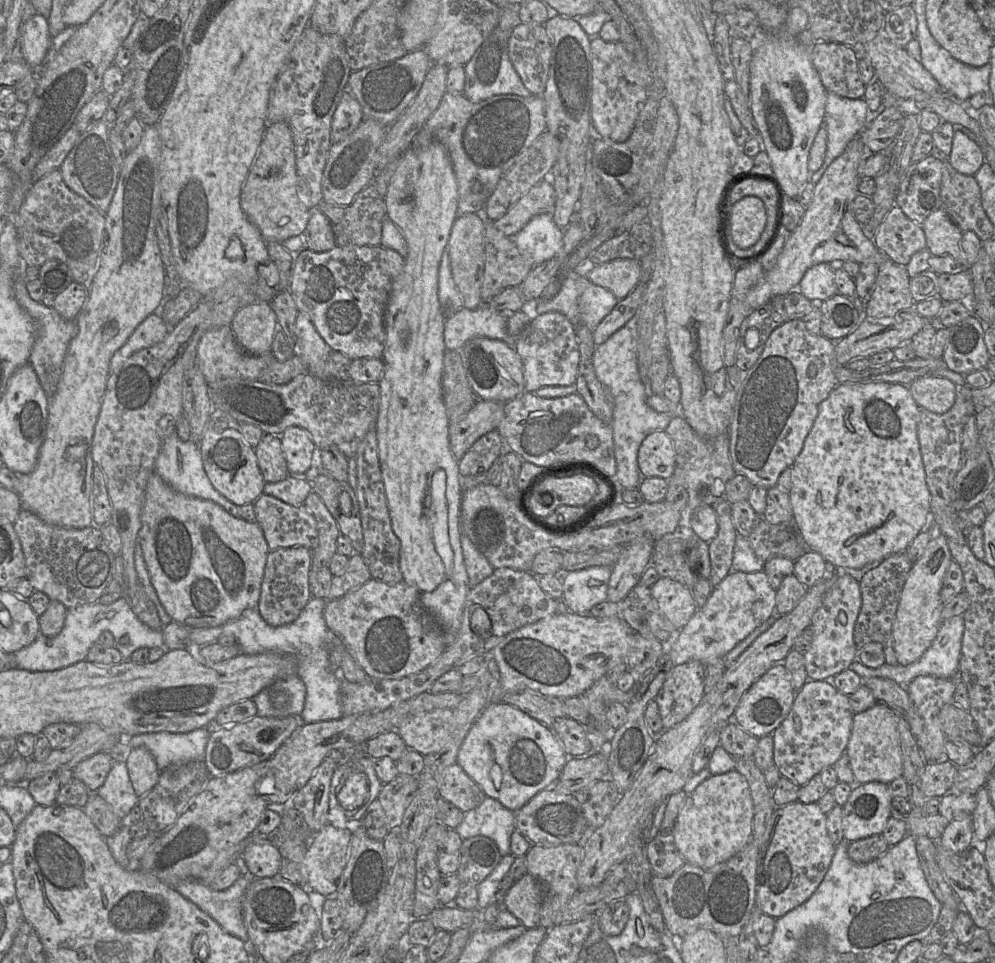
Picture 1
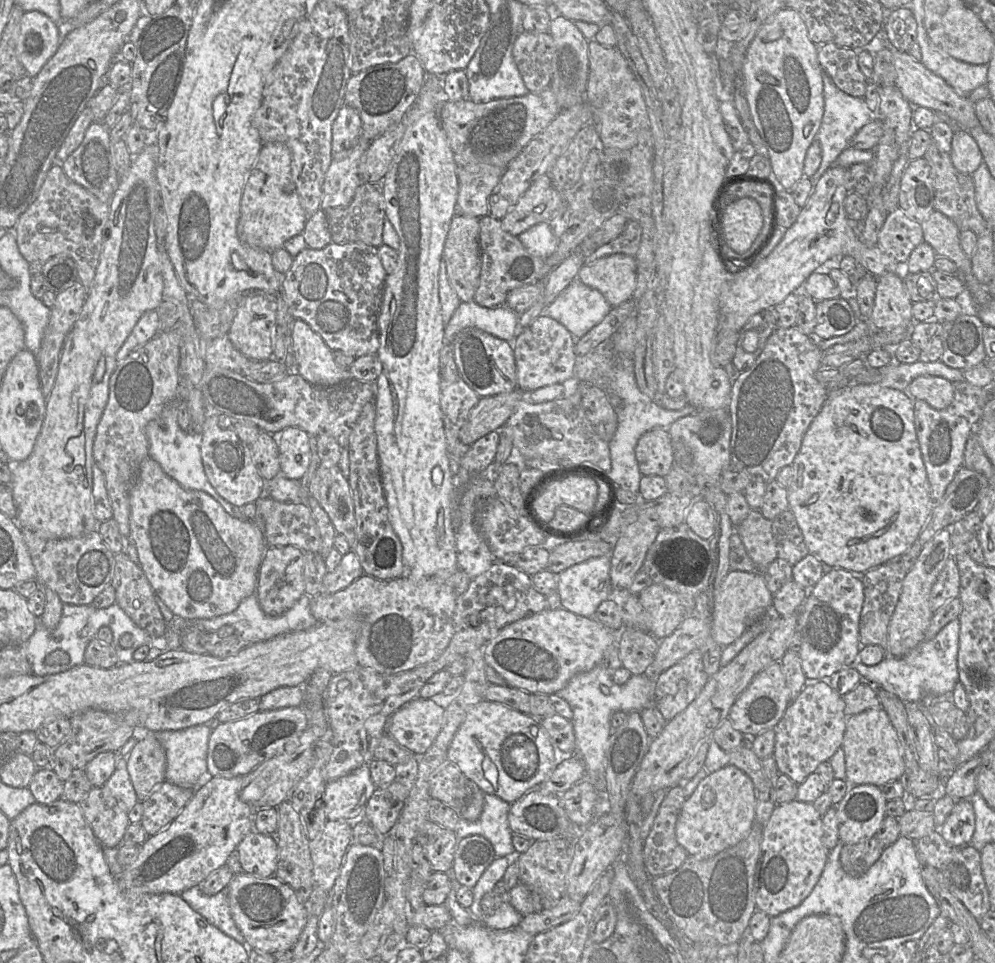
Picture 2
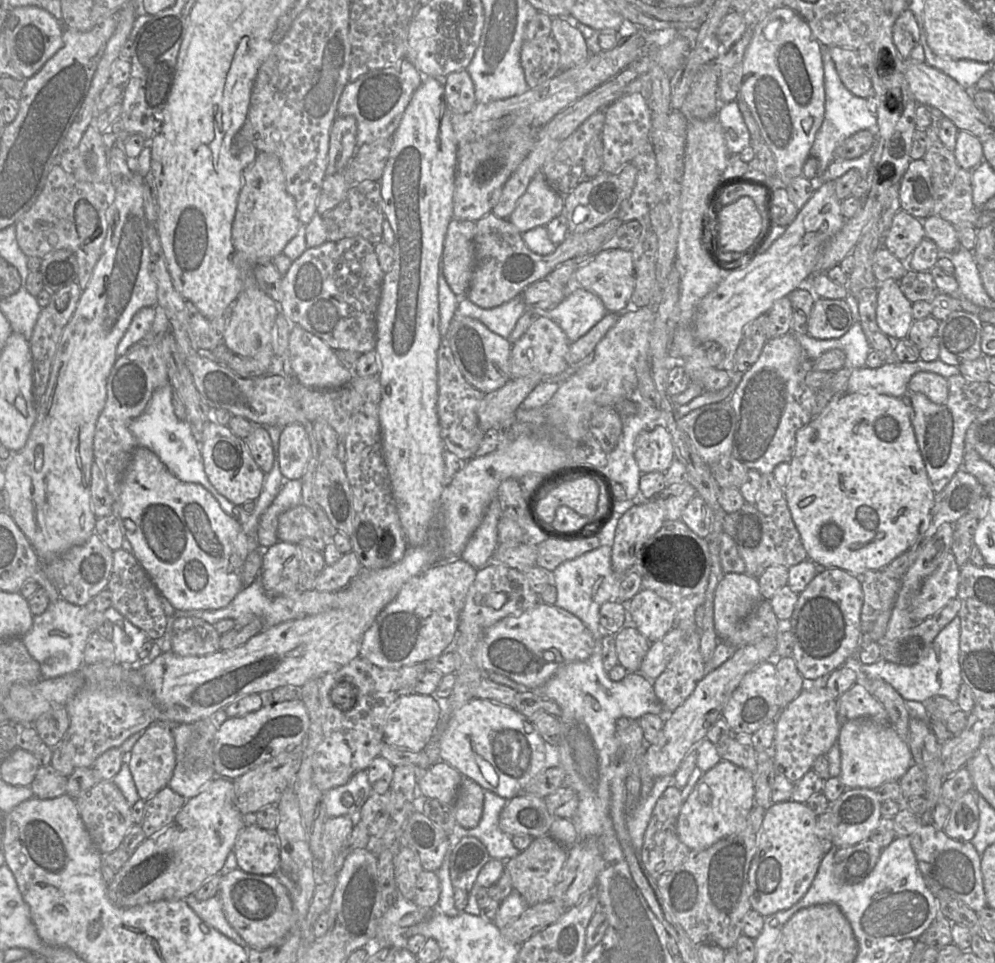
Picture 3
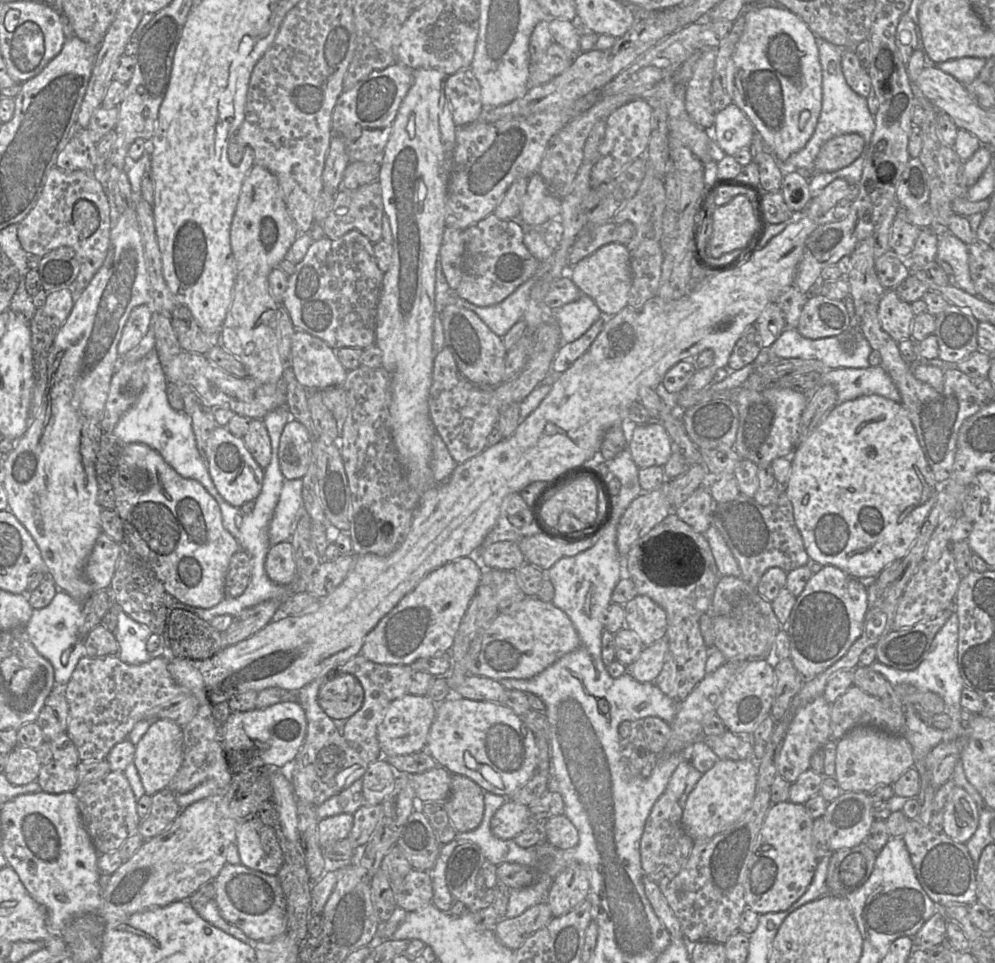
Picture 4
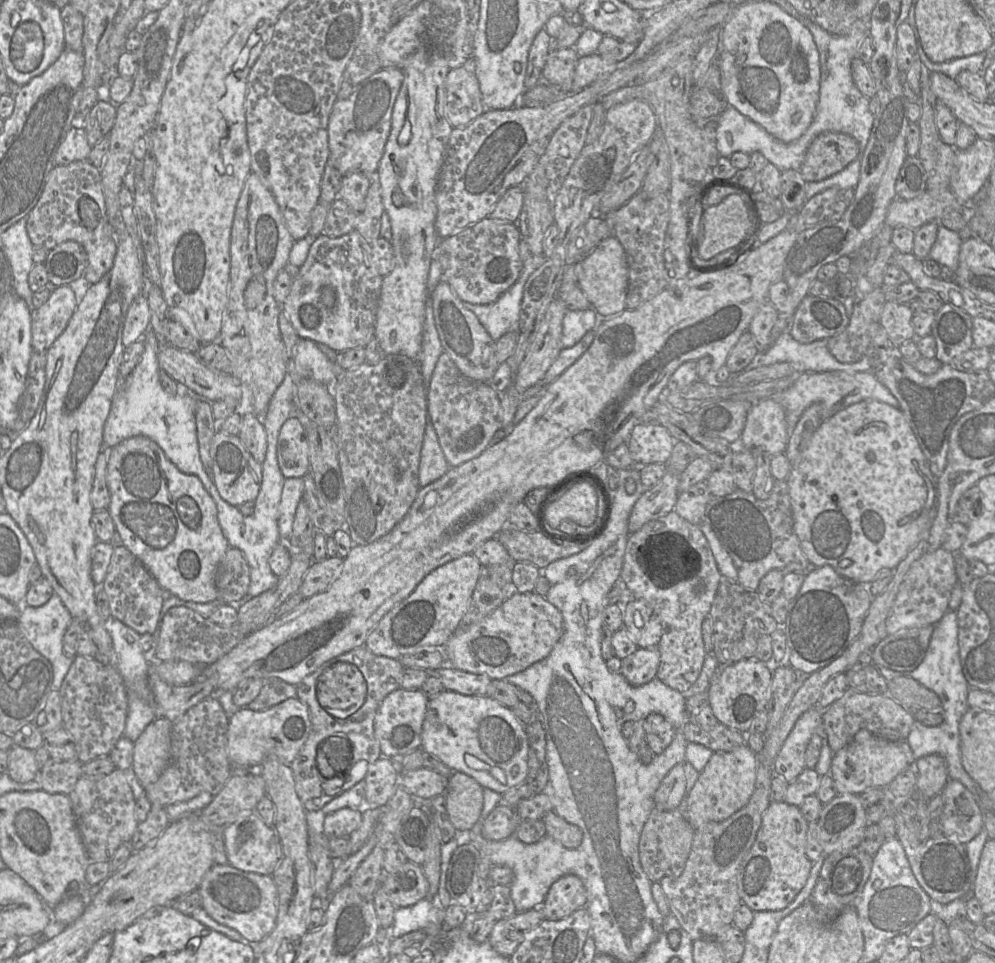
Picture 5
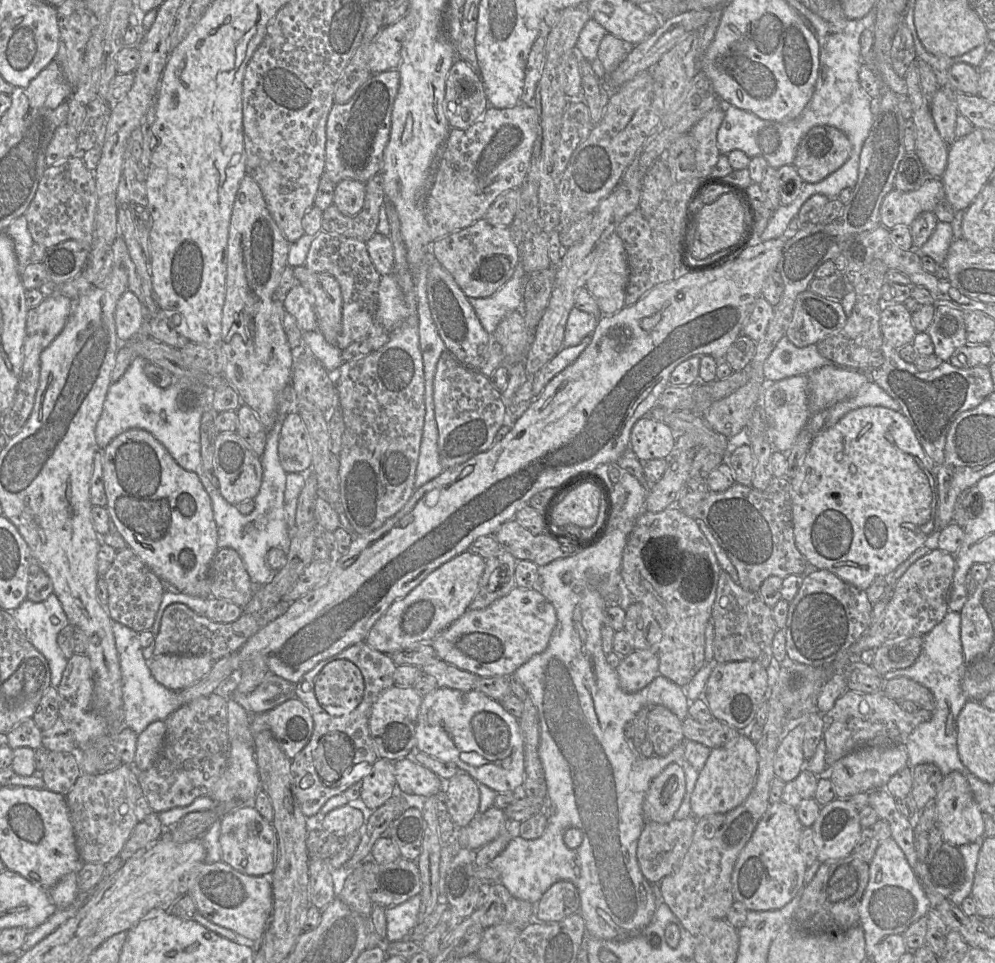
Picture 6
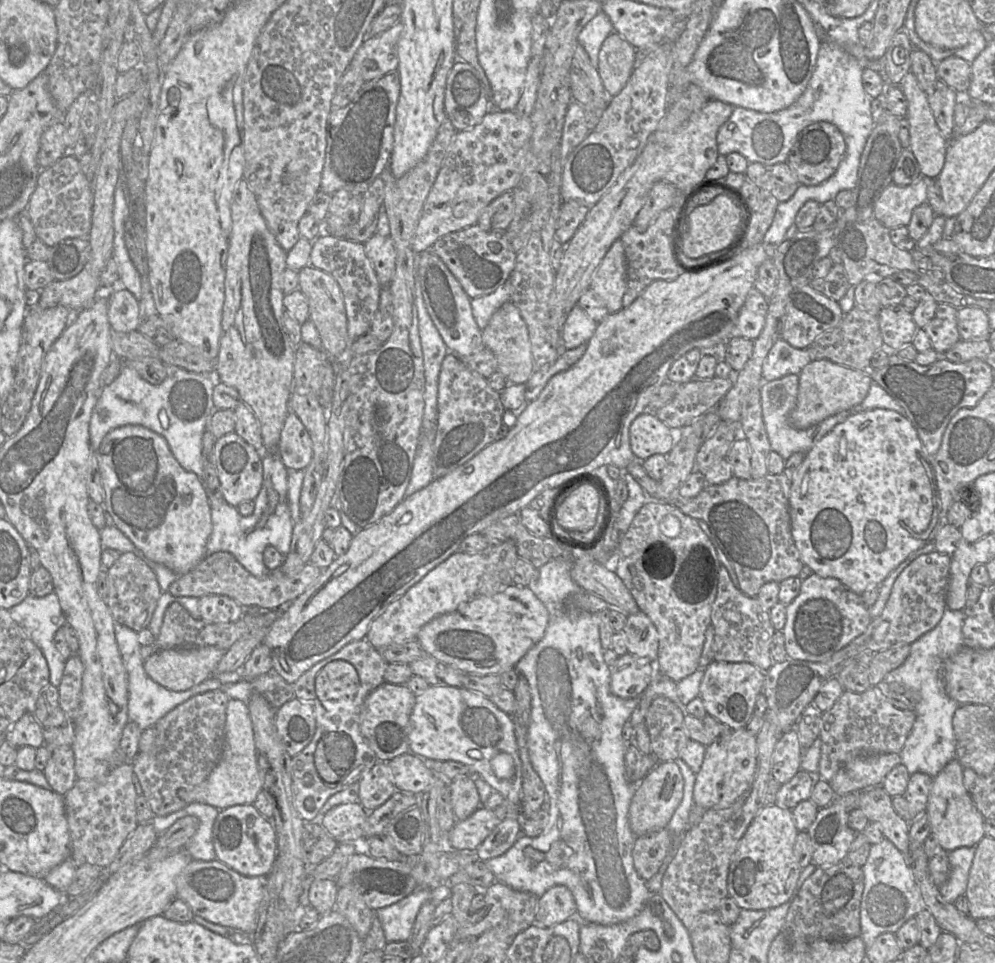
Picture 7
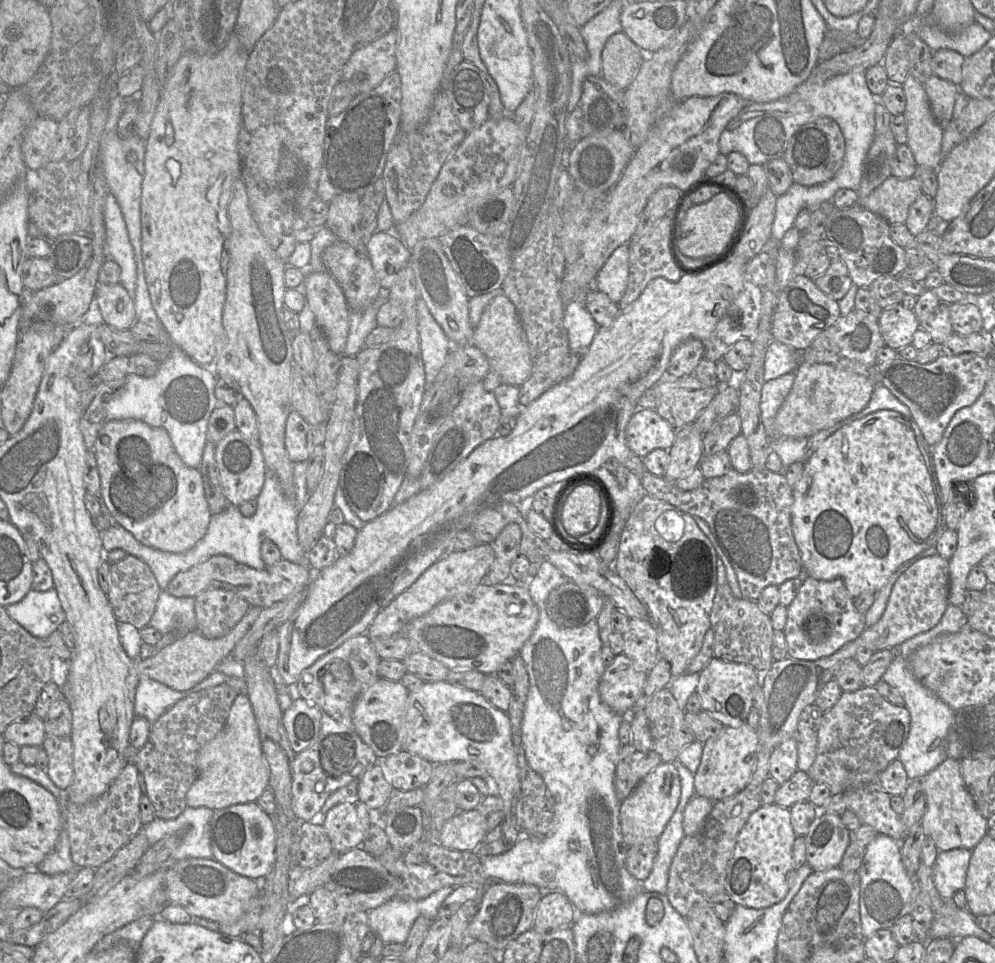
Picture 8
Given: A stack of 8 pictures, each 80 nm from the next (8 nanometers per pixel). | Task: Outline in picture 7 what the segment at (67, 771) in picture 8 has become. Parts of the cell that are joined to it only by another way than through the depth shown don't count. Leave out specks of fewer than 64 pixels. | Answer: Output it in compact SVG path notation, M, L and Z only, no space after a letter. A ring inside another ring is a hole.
M44 744L48 761L43 771L52 790L64 796L75 784L75 757L72 746Z

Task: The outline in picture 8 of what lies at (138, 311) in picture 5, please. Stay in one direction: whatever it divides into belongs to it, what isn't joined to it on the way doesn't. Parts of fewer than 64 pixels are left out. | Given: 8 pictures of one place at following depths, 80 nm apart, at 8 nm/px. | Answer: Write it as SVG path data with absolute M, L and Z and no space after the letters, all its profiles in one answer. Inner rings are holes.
M97 283L95 304L104 323L117 329L130 329L137 321L134 300L120 284Z

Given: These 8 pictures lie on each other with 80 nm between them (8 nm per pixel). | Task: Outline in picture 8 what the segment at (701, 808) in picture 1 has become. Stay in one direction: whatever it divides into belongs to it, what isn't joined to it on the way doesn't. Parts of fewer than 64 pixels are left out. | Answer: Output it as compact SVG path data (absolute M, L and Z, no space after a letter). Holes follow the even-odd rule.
M747 723L739 727L724 726L718 734L704 743L701 763L694 774L695 794L717 802L742 791L750 782L754 772L759 745L757 731Z

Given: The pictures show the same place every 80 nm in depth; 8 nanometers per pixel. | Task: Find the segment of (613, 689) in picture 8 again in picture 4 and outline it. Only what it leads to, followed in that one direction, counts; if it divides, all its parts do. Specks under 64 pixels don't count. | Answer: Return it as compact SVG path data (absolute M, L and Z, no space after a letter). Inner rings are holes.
M665 637L644 646L639 657L631 665L626 666L626 672L638 682L653 683L662 670L666 652Z

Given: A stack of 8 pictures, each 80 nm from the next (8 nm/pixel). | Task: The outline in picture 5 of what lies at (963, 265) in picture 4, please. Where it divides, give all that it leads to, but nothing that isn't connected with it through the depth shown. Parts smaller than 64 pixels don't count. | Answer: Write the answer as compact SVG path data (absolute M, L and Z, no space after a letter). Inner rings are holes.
M939 224L936 241L930 250L929 258L936 261L940 266L947 266L955 273L962 241L958 232Z

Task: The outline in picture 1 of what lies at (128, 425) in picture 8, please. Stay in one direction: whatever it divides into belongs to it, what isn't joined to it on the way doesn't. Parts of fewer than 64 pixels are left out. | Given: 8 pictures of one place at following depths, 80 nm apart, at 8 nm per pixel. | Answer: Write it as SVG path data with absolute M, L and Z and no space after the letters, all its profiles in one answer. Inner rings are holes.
M156 472L151 473L148 478L144 504L141 511L141 527L138 532L138 541L140 542L146 568L148 570L151 584L164 607L167 614L174 622L187 627L217 627L237 619L245 609L258 608L260 598L261 584L264 575L269 548L263 531L256 521L247 522L242 518L234 517L229 514L220 505L200 498L195 498L182 494L169 486Z

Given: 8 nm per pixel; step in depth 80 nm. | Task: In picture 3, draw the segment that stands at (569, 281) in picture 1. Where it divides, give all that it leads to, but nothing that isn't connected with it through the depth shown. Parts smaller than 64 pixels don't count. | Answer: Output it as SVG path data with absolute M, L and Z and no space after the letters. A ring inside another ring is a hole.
M572 284L564 299L542 314L560 326L569 342L574 342L585 335L606 313L607 310L597 295Z

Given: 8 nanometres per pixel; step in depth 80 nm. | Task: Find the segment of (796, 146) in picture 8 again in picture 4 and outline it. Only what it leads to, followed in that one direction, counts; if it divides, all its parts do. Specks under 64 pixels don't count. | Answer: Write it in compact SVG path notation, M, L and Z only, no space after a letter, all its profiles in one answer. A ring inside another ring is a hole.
M844 134L823 144L815 161L814 172L834 172L852 164L864 151L865 140L859 134Z

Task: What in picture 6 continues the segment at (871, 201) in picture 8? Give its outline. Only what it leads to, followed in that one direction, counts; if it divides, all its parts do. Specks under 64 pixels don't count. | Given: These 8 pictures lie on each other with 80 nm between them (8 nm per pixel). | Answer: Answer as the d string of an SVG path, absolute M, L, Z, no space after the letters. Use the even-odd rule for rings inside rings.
M928 177L920 188L914 191L892 189L883 199L880 207L881 225L887 229L895 226L910 226L922 212L934 211L940 200L945 198L941 178Z

